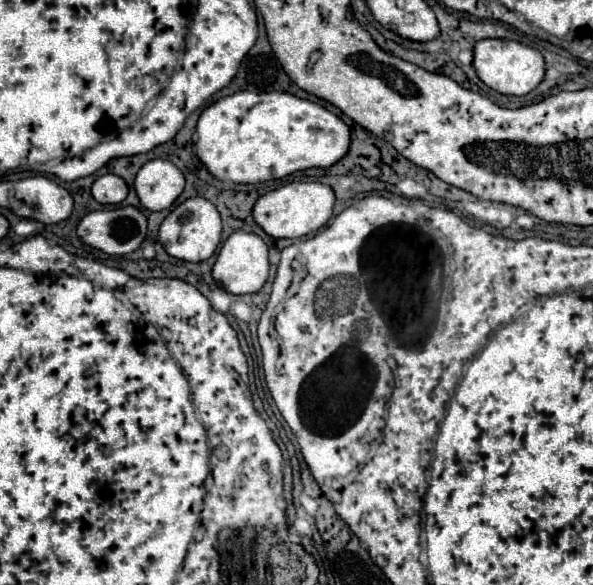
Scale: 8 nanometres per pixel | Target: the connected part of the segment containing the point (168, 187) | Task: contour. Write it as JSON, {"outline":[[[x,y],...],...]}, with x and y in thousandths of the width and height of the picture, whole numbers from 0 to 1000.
{"outline":[[[283,274],[246,277],[226,308],[236,349],[256,362],[287,356],[310,325],[310,297]]]}

